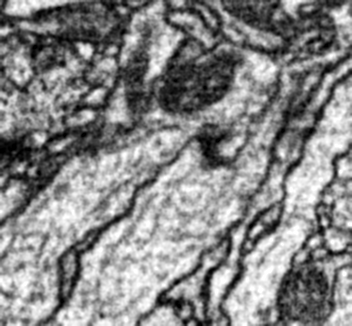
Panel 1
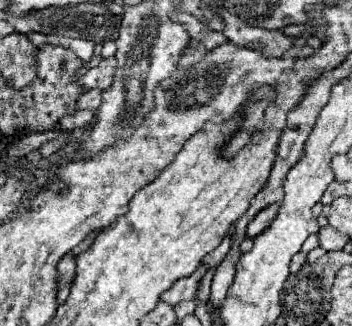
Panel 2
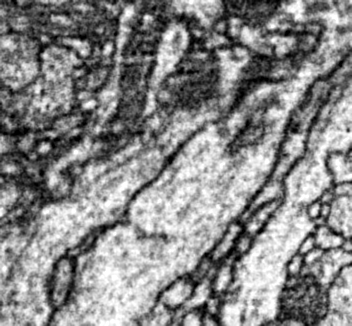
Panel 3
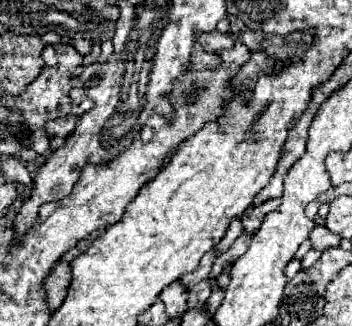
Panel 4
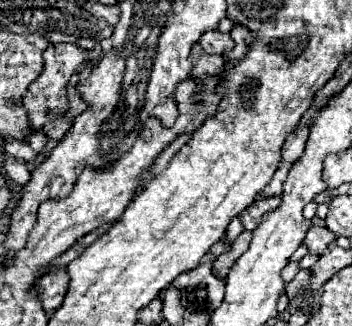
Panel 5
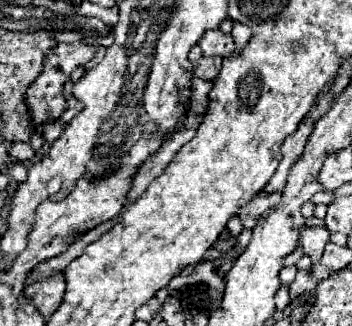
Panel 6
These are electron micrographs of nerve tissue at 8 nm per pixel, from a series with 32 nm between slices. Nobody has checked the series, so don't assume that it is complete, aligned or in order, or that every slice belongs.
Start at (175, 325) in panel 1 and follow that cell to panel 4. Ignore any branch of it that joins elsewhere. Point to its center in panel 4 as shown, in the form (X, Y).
(156, 318)

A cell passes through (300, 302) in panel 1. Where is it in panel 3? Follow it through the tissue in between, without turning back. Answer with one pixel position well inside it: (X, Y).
(305, 300)

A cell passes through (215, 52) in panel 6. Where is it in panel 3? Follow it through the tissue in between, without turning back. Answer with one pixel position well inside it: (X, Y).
(212, 40)

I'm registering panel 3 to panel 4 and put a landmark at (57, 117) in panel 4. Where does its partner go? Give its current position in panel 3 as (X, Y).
(57, 117)

